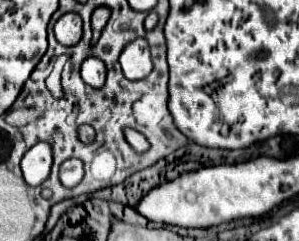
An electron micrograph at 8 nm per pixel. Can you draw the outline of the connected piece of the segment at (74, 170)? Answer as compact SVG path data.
M69 159L61 165L59 169L59 179L65 187L75 187L81 179L83 179L83 163L81 161L75 161L75 159Z

